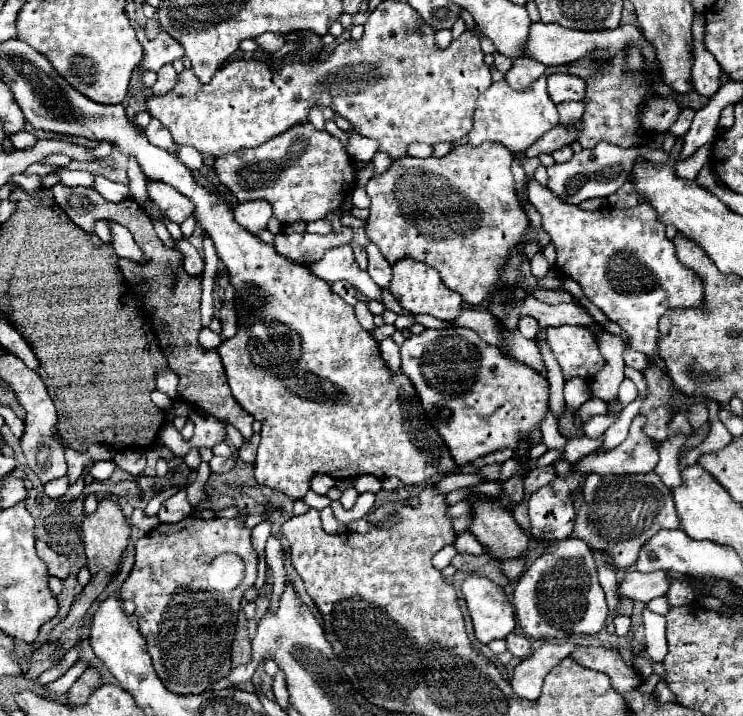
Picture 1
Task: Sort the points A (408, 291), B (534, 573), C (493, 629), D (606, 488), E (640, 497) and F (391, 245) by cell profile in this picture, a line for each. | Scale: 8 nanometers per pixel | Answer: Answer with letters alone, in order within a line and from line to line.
A
B
C
D E
F

